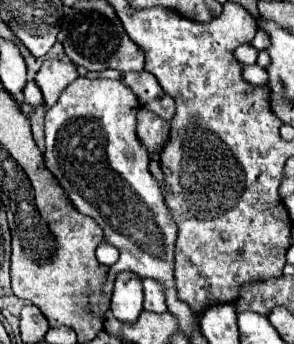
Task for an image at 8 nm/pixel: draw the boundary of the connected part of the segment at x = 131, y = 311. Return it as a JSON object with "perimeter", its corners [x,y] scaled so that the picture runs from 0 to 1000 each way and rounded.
{"perimeter":[[[408,791],[395,802],[374,907],[429,942],[469,930],[483,907],[483,814],[463,797]]]}

